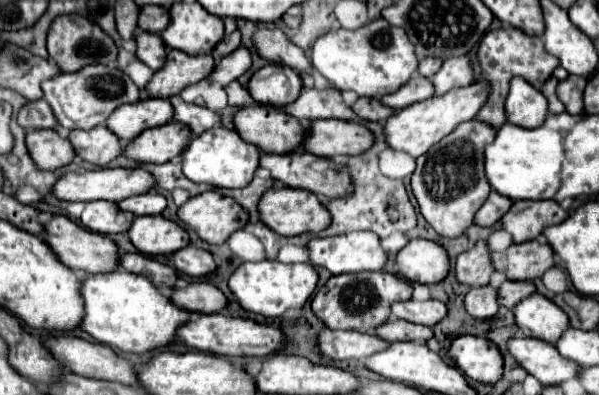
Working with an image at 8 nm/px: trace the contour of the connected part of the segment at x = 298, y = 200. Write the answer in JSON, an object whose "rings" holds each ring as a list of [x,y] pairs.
{"rings":[[[270,187],[270,189],[266,189],[258,201],[258,213],[260,213],[260,219],[266,227],[270,227],[272,231],[276,231],[280,235],[288,235],[288,237],[300,235],[306,231],[318,233],[330,225],[330,213],[320,203],[320,199],[310,191],[292,189],[292,187],[282,187],[282,189]]]}

